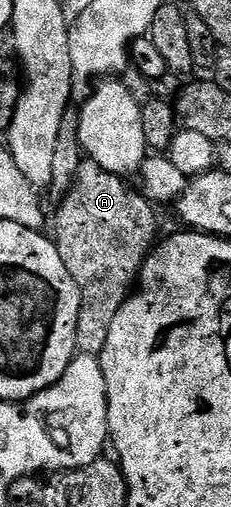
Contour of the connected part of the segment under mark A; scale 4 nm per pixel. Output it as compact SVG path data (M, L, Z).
M86 159L77 172L77 177L71 186L71 190L64 193L62 200L65 201L58 206L57 221L53 224L54 230L57 231L55 243L59 250L59 258L63 258L63 266L67 266L71 278L75 278L75 286L79 286L79 290L81 291L79 322L77 323L77 351L87 356L100 357L103 346L107 346L107 338L111 331L111 321L115 319L115 314L119 314L119 306L123 306L123 302L128 300L134 291L135 285L138 283L141 275L141 267L144 266L145 259L149 257L149 253L153 251L159 240L159 235L157 236L157 216L153 213L154 205L146 200L140 191L134 190L134 192L132 192L125 183L126 181L122 179L122 177L111 174L107 170L103 170L93 160Z

